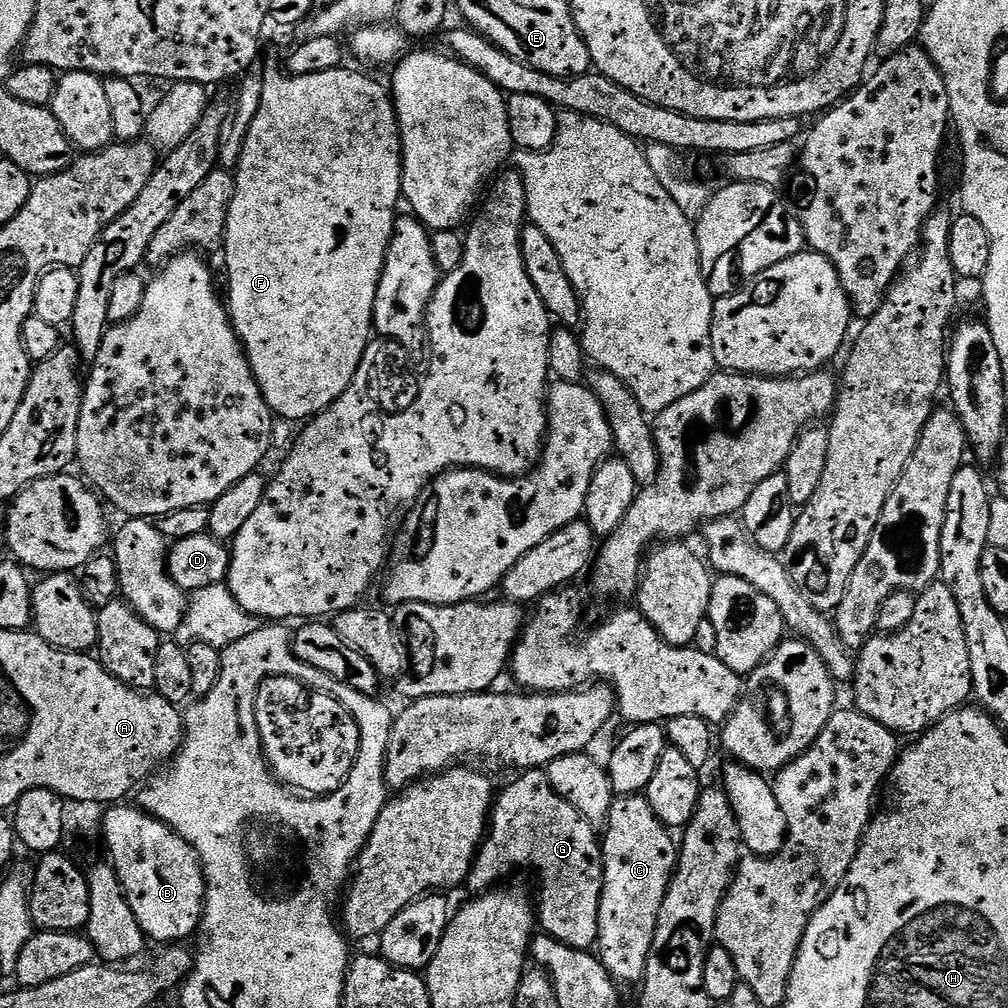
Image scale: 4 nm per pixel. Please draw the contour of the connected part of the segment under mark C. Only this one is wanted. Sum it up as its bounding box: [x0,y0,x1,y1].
[595,795,678,985]

